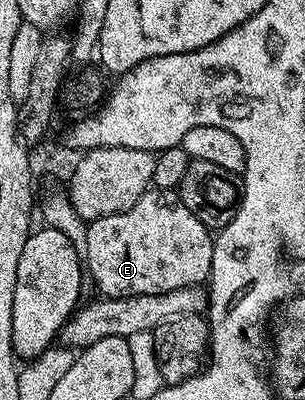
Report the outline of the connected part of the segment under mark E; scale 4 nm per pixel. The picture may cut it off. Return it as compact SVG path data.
M151 190L145 192L140 198L140 202L136 202L136 206L132 206L127 212L120 214L112 214L105 216L99 220L91 220L86 225L86 250L84 253L84 268L94 279L94 284L99 288L103 297L108 296L139 296L140 294L168 294L168 290L180 290L181 288L192 288L201 285L203 281L209 277L210 267L212 266L212 250L214 249L214 236L211 229L204 226L204 222L200 222L200 218L196 218L196 214L192 214L192 210L188 210L188 206L184 206L184 202L174 190Z

